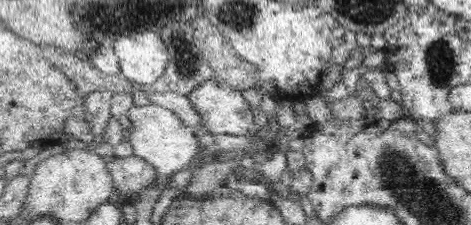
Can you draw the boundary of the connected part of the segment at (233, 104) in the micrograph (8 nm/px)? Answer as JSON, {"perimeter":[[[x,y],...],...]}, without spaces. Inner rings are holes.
{"perimeter":[[[210,77],[202,83],[198,83],[187,95],[190,104],[200,116],[201,130],[213,135],[244,135],[252,136],[262,134],[263,130],[254,122],[254,110],[244,99],[243,92],[233,88],[226,80],[218,77]]]}

